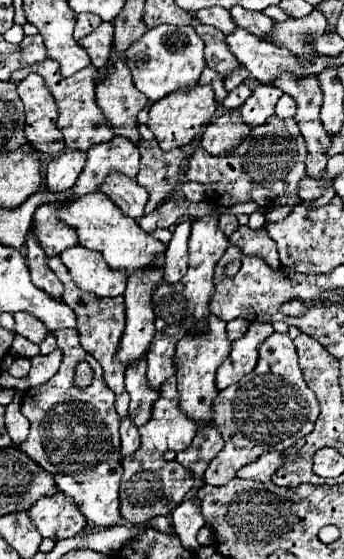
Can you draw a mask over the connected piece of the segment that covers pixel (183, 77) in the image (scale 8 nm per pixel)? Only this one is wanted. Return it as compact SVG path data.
M161 24L149 28L137 42L133 42L127 48L125 56L127 56L127 66L133 74L133 84L151 102L157 102L175 90L193 88L199 82L203 68L207 66L203 58L203 40L195 34L193 26Z

